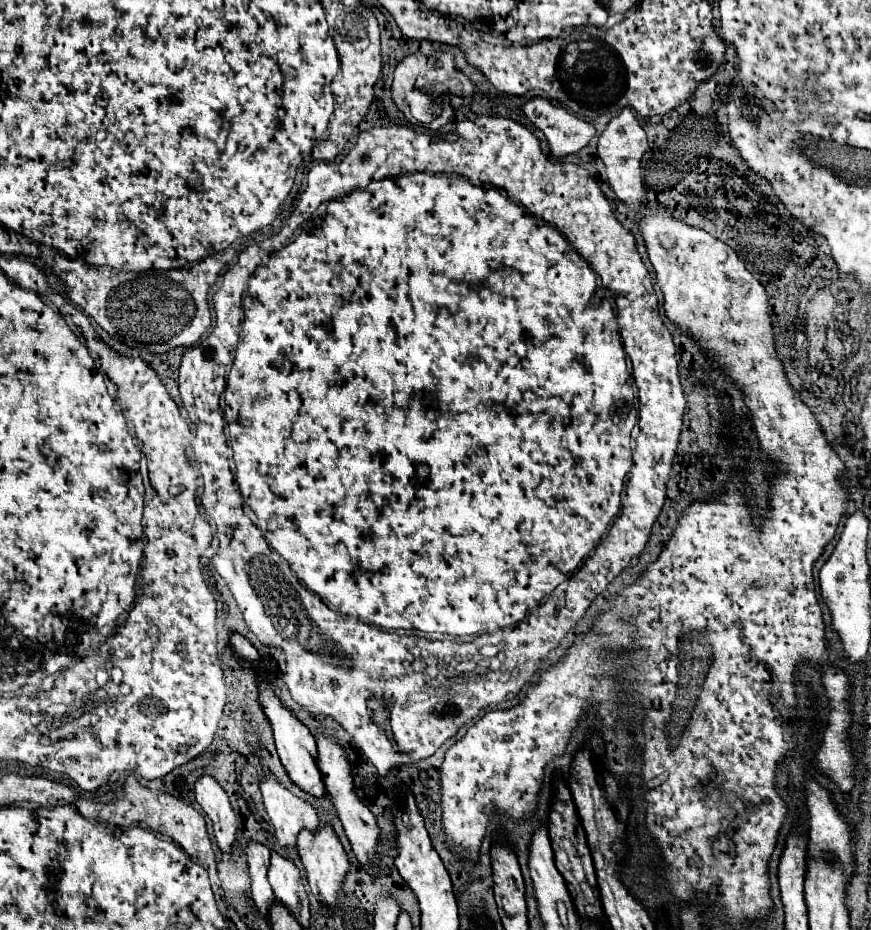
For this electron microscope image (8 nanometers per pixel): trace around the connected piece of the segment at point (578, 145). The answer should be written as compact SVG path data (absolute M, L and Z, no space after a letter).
M531 98L523 106L525 116L545 134L553 156L575 154L595 136L595 126L577 118L561 106L553 106L547 98Z

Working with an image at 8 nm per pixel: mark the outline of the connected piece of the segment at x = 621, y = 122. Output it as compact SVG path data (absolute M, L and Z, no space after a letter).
M627 108L609 120L609 124L605 126L603 134L597 140L597 154L605 162L607 180L611 184L611 188L615 190L617 198L623 200L631 210L637 210L641 206L641 202L647 200L645 186L641 180L641 158L647 152L647 148L649 148L649 144L647 144L645 130L641 128L641 124L633 116L633 112Z

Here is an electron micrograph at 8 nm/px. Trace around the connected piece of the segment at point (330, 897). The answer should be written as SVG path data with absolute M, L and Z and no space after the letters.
M321 824L315 830L301 830L299 838L297 838L297 848L299 848L299 856L301 862L307 870L307 880L309 880L309 888L315 894L315 898L327 906L333 906L337 900L337 892L341 886L341 880L345 876L345 872L349 870L349 860L347 854L335 834L335 830L331 828L331 824Z

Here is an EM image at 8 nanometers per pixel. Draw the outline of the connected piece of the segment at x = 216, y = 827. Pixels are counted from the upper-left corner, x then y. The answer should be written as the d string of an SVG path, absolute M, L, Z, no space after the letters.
M205 774L195 782L195 800L201 804L201 808L213 822L213 832L219 850L231 852L231 844L237 832L237 818L229 804L227 792L213 776Z

